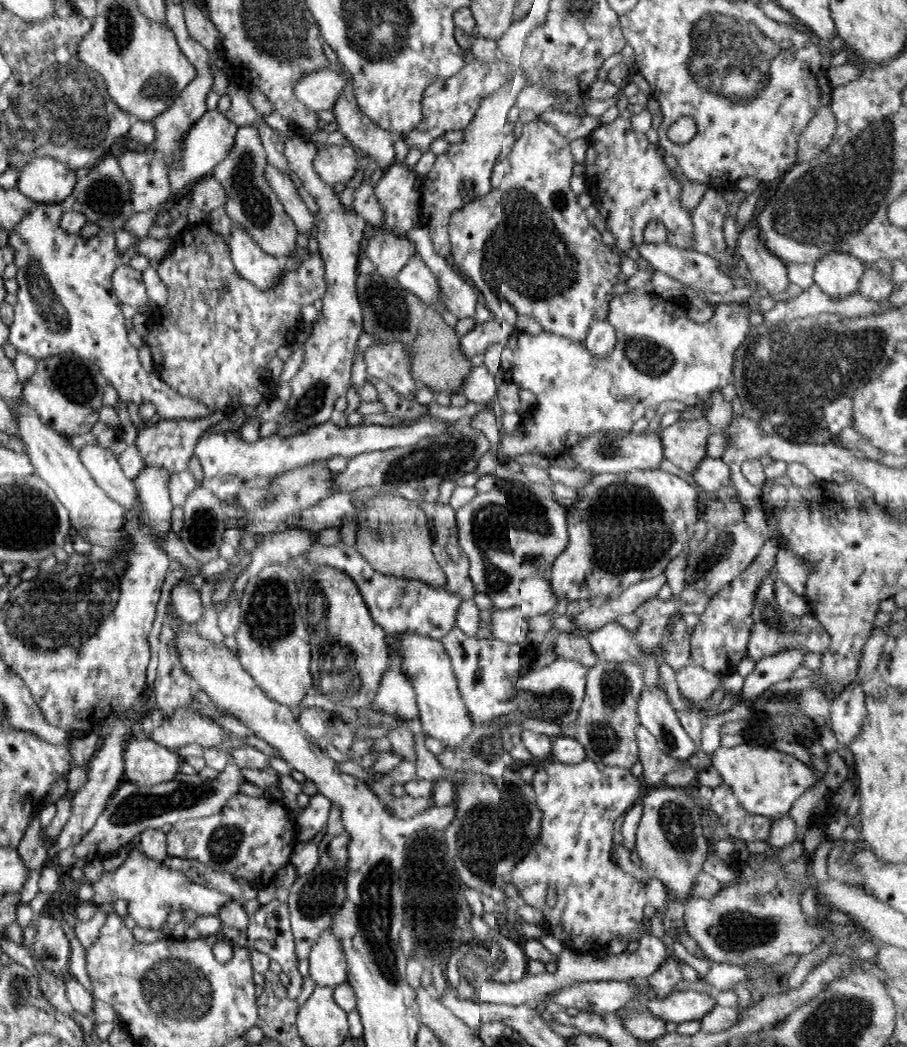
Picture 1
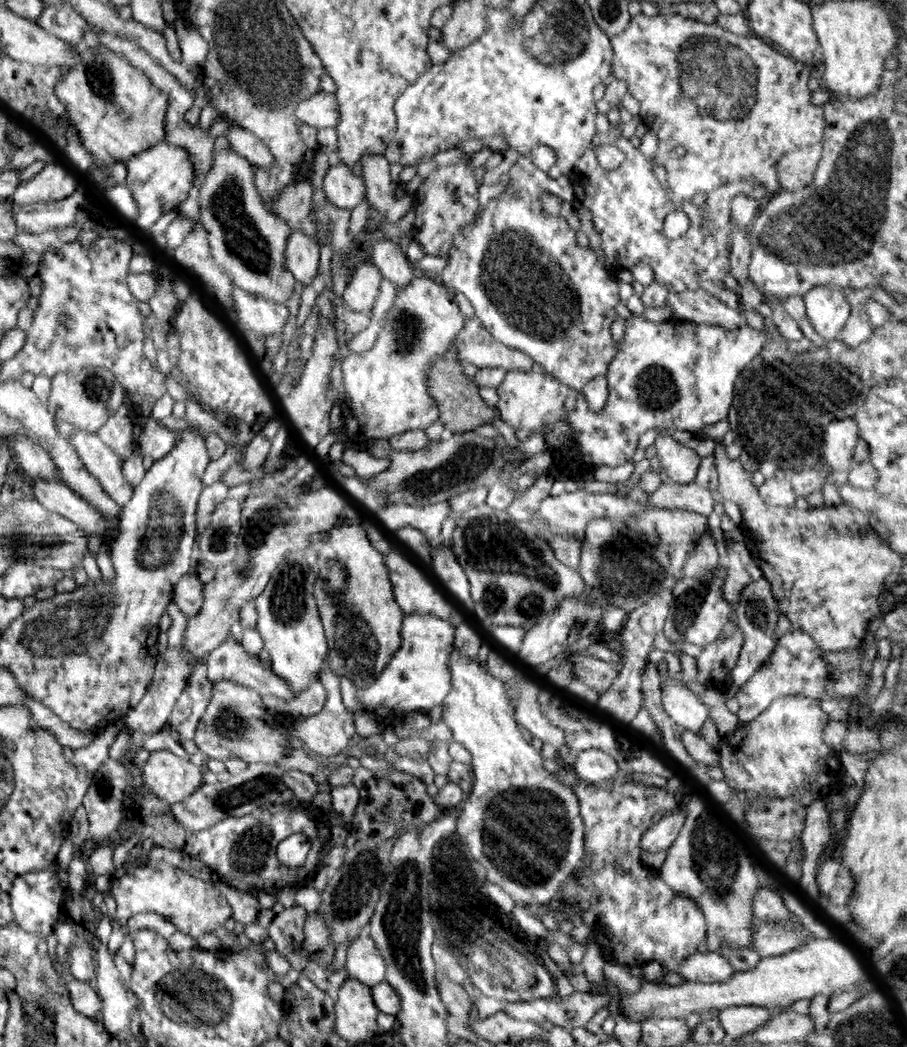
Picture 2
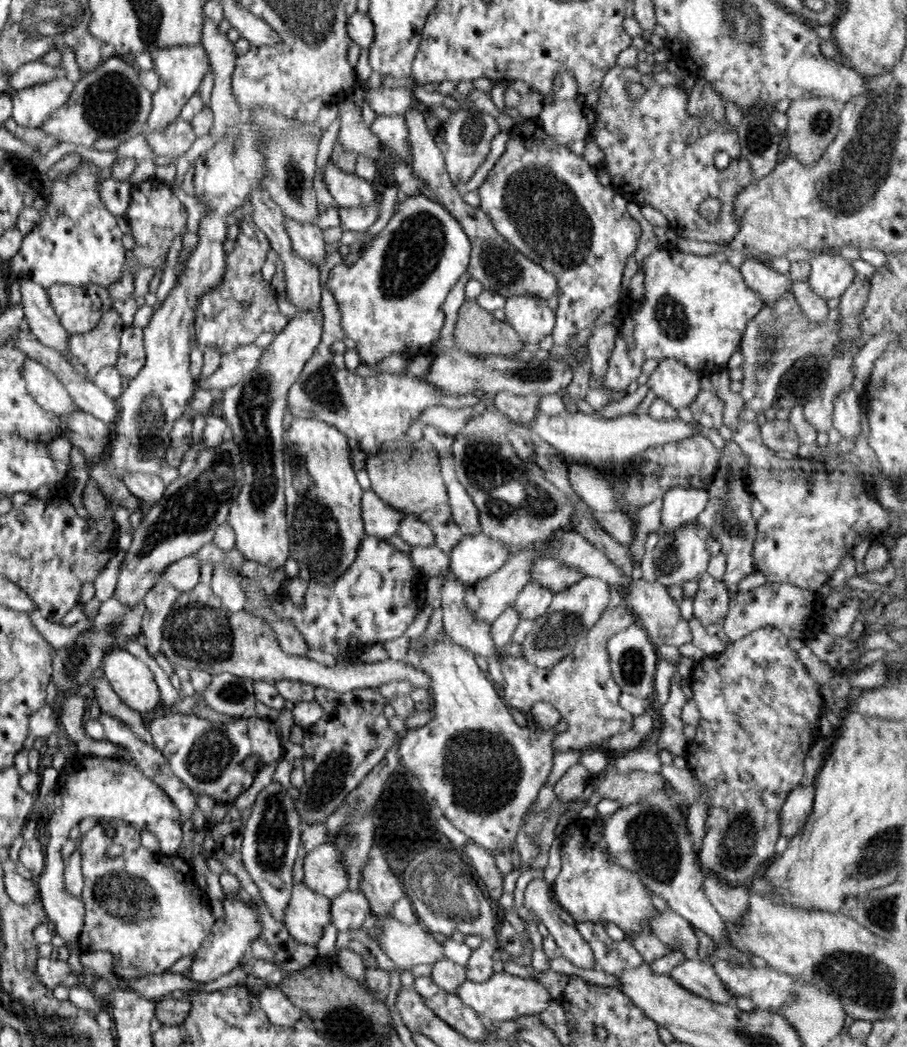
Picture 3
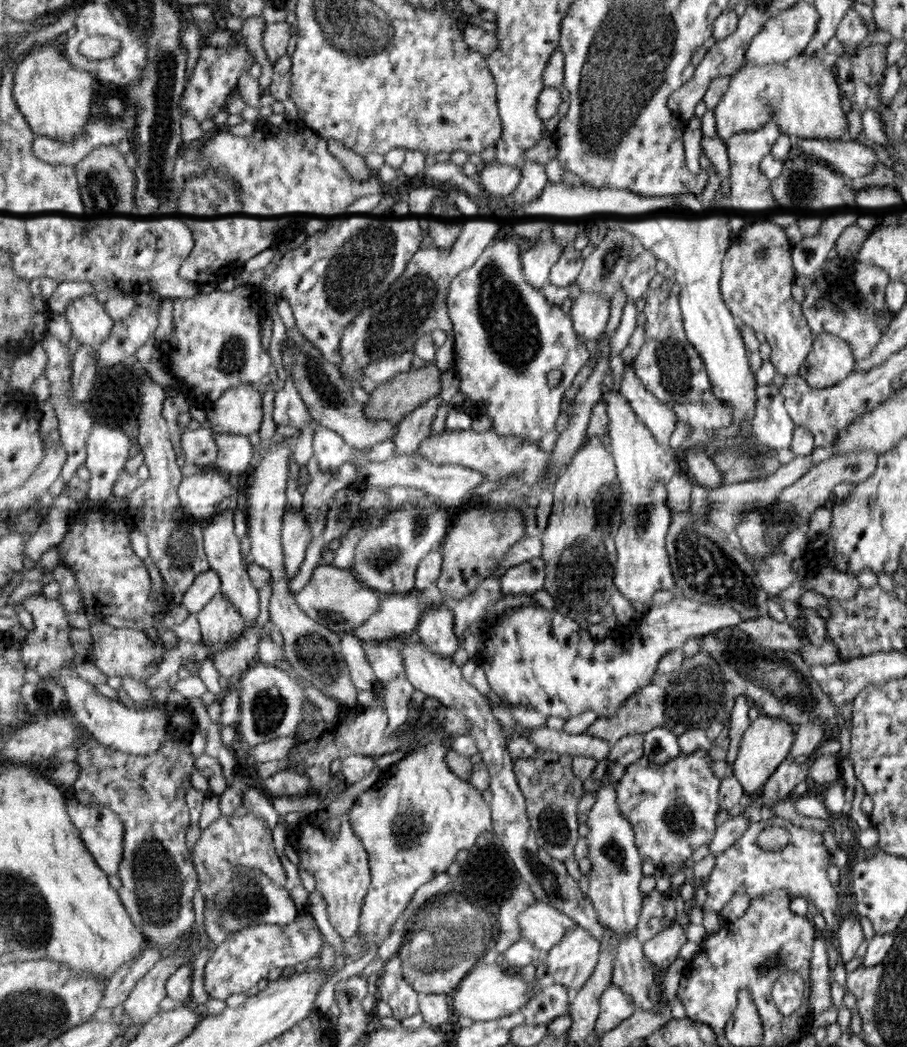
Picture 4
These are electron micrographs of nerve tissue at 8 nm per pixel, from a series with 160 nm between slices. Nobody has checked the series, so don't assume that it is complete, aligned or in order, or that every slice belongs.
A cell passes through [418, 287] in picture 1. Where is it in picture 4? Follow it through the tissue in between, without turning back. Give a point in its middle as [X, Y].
[532, 179]

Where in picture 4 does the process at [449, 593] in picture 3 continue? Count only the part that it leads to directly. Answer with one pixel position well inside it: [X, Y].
[472, 608]

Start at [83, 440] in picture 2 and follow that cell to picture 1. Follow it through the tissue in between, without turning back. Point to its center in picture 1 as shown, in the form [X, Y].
[103, 463]

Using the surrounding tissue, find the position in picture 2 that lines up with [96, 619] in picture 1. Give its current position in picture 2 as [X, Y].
[113, 633]

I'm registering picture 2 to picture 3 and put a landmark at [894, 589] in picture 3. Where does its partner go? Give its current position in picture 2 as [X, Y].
[906, 637]

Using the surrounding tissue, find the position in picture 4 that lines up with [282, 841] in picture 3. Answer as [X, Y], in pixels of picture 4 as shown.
[604, 904]

